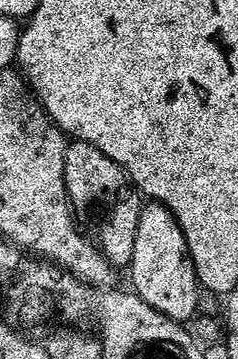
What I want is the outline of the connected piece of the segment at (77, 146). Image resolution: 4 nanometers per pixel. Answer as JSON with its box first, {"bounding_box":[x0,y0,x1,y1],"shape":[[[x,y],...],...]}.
{"bounding_box":[64,139,143,265],"shape":[[[71,139],[66,145],[66,153],[64,154],[64,182],[71,209],[81,219],[83,216],[94,227],[92,236],[102,255],[110,261],[111,265],[129,265],[132,258],[132,246],[136,242],[136,226],[140,222],[143,201],[140,199],[138,189],[131,184],[124,169],[116,162],[112,162],[112,158],[108,158],[108,154],[104,154],[104,150],[98,150],[96,146],[83,140]]]}

